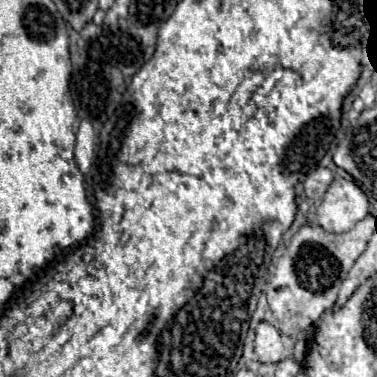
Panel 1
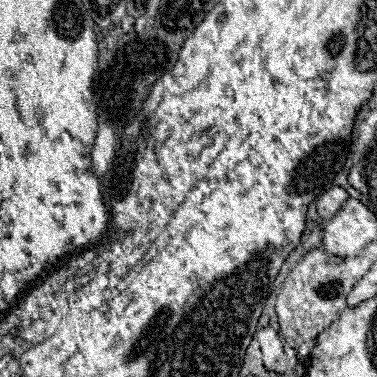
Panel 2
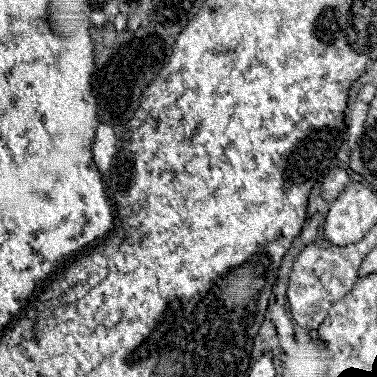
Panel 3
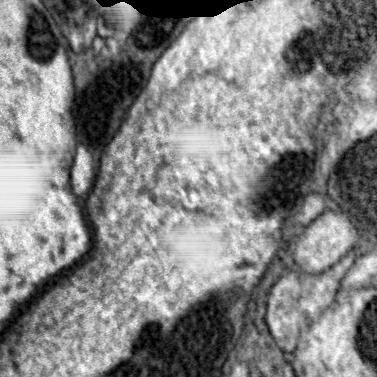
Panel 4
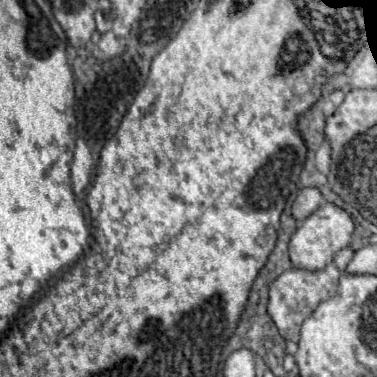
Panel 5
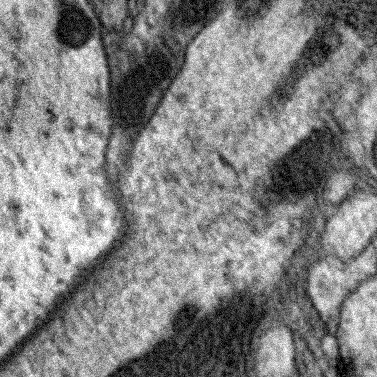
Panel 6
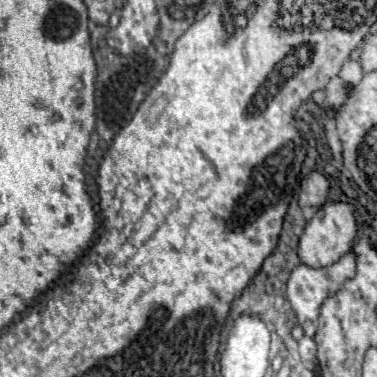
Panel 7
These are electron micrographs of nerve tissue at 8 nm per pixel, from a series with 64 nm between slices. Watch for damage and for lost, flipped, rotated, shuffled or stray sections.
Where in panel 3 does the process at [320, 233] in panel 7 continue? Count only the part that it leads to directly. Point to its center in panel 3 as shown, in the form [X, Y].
[356, 210]

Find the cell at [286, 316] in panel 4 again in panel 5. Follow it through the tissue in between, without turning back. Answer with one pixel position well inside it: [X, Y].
[293, 297]

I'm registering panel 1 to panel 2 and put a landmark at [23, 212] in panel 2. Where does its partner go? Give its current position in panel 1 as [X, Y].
[8, 217]

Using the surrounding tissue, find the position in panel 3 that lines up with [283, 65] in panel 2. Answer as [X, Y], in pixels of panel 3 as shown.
[280, 50]

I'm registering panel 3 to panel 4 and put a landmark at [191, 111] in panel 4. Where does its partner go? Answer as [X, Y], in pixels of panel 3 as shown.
[212, 88]

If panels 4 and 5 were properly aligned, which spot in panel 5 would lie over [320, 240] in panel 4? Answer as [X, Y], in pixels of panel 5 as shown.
[322, 231]

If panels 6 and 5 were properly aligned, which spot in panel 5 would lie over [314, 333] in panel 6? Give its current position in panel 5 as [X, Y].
[274, 351]

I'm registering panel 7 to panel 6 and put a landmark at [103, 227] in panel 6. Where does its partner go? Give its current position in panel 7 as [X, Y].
[84, 222]

